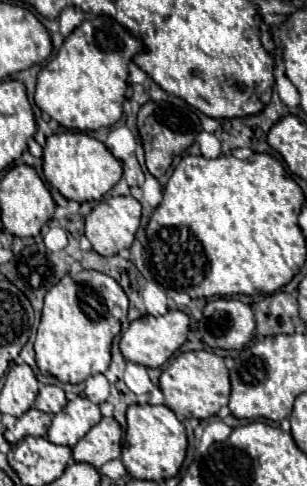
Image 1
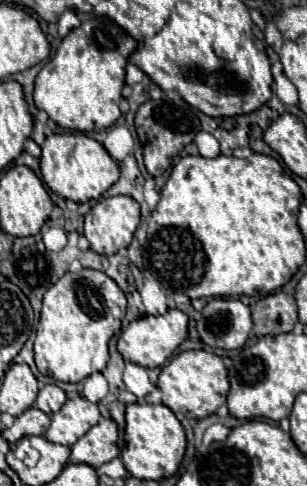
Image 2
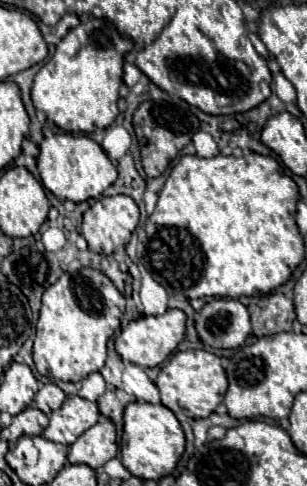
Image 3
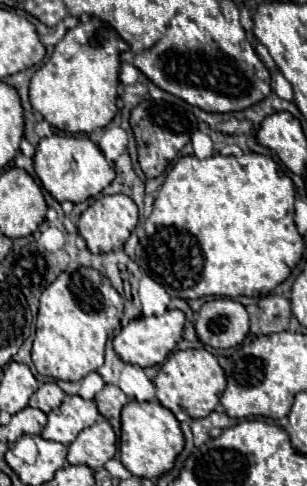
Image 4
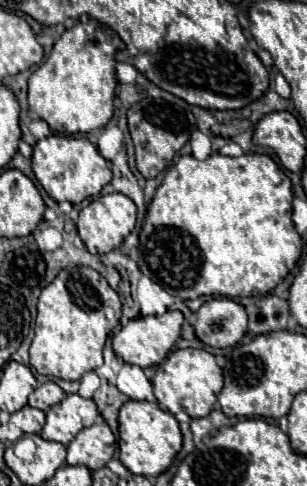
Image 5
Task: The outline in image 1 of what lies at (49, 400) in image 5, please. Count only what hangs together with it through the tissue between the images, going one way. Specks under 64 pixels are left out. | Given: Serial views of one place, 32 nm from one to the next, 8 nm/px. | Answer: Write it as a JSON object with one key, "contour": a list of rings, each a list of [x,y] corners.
{"contour":[[[48,384],[48,386],[42,386],[42,388],[40,388],[34,408],[42,410],[42,412],[46,412],[46,414],[58,414],[58,412],[66,406],[66,402],[68,402],[68,400],[66,400],[64,390],[58,388],[58,386]]]}

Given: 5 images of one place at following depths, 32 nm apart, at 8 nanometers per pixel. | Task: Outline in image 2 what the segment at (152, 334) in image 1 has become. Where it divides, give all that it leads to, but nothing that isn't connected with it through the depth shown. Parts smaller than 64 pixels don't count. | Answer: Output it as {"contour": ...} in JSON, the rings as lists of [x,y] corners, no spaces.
{"contour":[[[168,310],[162,316],[140,316],[138,320],[130,322],[128,328],[118,338],[118,350],[126,362],[134,362],[144,368],[156,368],[162,366],[186,338],[188,338],[188,316],[182,310]]]}

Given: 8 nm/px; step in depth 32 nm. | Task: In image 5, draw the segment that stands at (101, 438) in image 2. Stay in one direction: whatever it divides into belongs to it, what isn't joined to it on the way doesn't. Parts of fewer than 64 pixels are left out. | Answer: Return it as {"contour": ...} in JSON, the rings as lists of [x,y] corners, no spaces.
{"contour":[[[100,420],[94,426],[80,430],[78,436],[68,444],[66,462],[98,470],[114,456],[114,442],[116,438],[110,426]]]}

